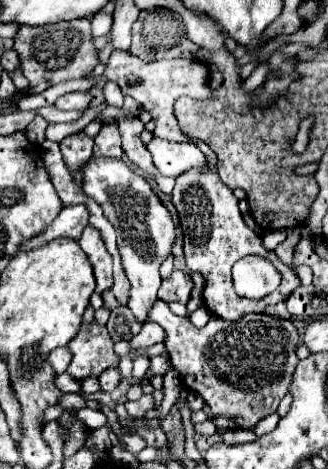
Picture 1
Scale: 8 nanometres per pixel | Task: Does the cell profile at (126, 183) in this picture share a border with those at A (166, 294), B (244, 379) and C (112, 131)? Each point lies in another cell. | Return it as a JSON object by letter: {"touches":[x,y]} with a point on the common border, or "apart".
{"A":{"touches":[158,288]},"B":{"touches":[149,310]},"C":{"touches":[106,157]}}

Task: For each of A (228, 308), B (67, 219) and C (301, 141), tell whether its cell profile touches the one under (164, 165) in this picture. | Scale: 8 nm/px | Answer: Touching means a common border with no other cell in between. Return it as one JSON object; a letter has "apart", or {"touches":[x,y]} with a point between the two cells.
{"A":{"touches":[192,169]},"B":"apart","C":"apart"}

